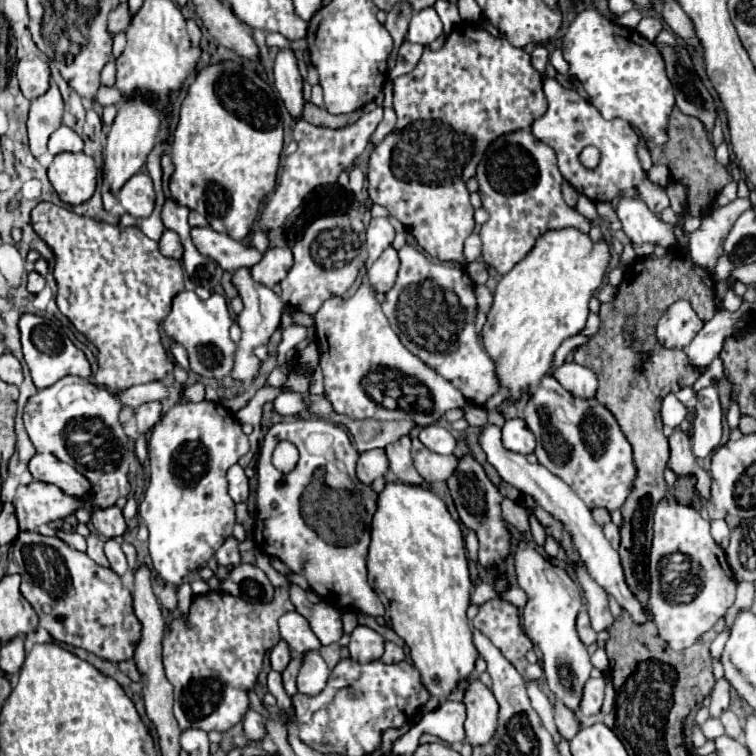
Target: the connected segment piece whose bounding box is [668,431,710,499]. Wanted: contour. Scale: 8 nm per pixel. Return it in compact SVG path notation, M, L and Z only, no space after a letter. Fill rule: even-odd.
M674 431L670 441L670 461L668 467L676 475L694 475L696 477L696 491L702 499L710 495L710 475L698 465L692 449L690 449L690 437L682 431Z

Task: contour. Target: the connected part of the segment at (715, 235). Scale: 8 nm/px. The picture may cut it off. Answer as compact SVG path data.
M738 197L732 203L704 215L702 225L696 231L688 233L690 259L698 267L710 271L716 265L718 257L722 255L722 243L724 243L730 227L740 217L740 213L744 213L750 207L752 207L750 199Z

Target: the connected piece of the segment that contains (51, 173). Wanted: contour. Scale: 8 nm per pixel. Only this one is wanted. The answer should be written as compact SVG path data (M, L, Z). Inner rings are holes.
M84 153L56 155L48 167L48 179L64 203L80 205L88 201L96 189L98 169L94 159Z

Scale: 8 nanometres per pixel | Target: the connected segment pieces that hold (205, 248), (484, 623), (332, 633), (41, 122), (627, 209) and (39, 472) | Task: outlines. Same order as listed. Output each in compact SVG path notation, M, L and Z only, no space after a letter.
M194 227L192 241L200 255L216 261L224 271L236 271L242 265L252 267L262 259L256 247L246 247L228 235L216 233L212 227Z
M486 601L480 605L480 611L472 625L502 651L502 655L524 675L524 679L542 677L542 669L526 669L526 651L532 649L532 643L522 631L518 609L512 603Z
M290 583L288 593L290 593L290 601L294 603L296 611L308 619L308 623L312 625L312 631L318 635L322 645L336 643L342 637L344 633L342 619L340 619L340 611L334 605L326 601L310 603L306 597L306 591L294 583Z
M52 81L50 89L44 95L36 97L30 107L28 137L32 155L36 159L46 153L50 135L62 125L62 113L64 113L64 101L58 91L58 85Z
M620 199L616 207L618 219L622 221L624 233L634 245L644 241L676 241L672 225L662 223L640 199Z
M36 453L30 459L30 473L36 481L52 483L70 495L86 495L90 489L90 483L74 467L62 463L58 457L50 453Z

